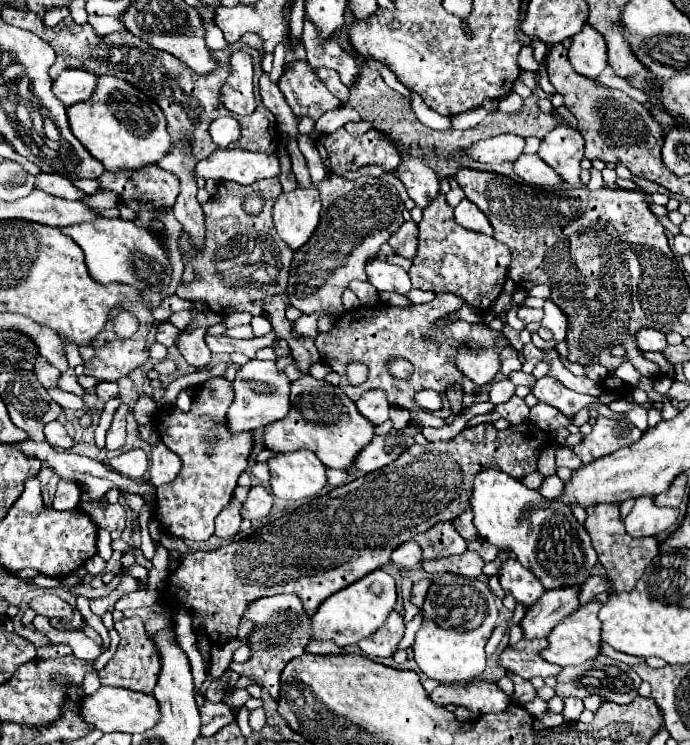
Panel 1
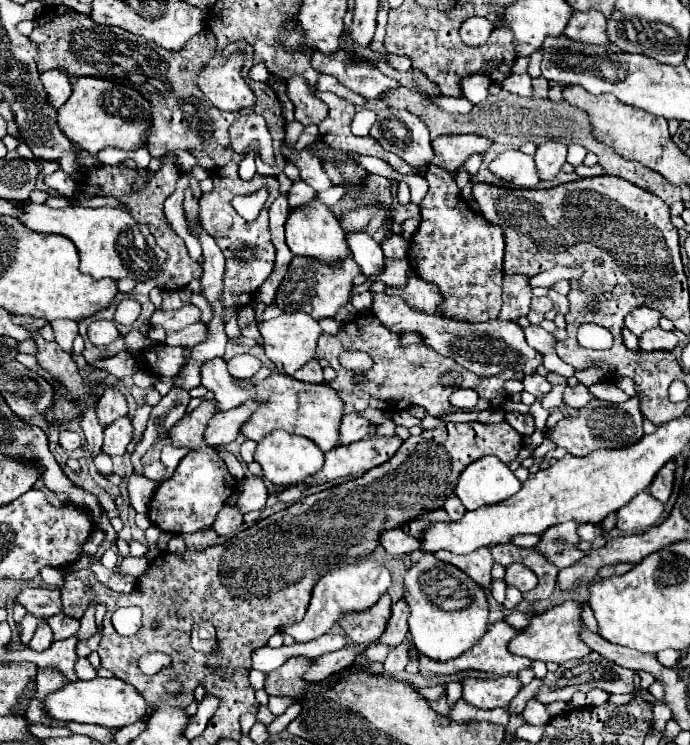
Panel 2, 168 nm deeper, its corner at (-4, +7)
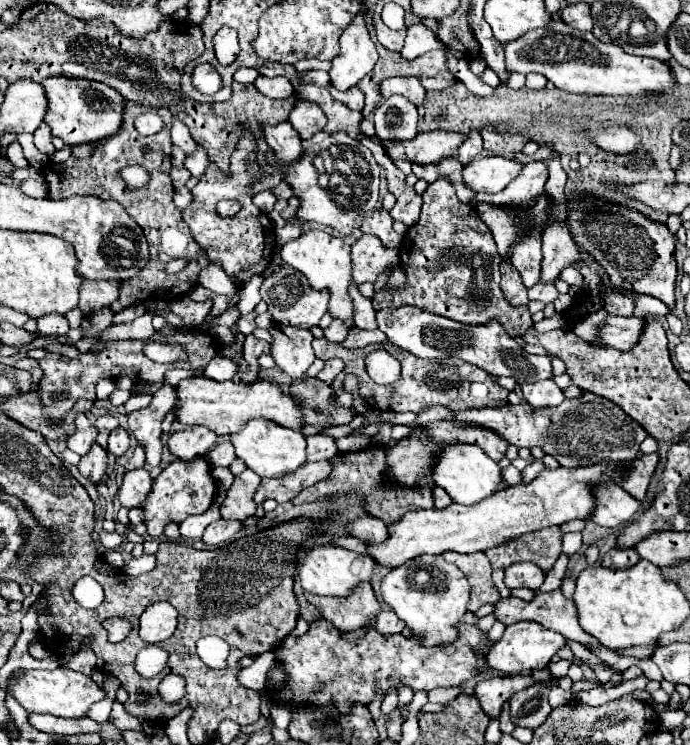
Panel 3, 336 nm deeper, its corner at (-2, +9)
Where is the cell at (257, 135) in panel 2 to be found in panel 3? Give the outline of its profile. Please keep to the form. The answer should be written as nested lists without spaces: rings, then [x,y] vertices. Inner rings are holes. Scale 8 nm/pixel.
[[[244,131],[236,145],[236,151],[230,158],[230,177],[226,177],[214,163],[208,163],[206,173],[200,177],[198,185],[190,191],[192,203],[182,211],[182,219],[188,223],[190,233],[194,235],[194,241],[208,251],[210,261],[220,261],[228,277],[234,279],[236,283],[248,283],[252,275],[260,275],[270,265],[272,251],[274,251],[274,229],[270,225],[270,219],[266,215],[262,217],[262,211],[252,205],[250,183],[264,177],[256,160],[252,170],[259,177],[249,177],[248,165],[254,161],[254,147],[256,147],[254,137],[248,131]],[[220,199],[238,199],[242,201],[242,209],[234,217],[222,219],[216,213],[216,203]]]

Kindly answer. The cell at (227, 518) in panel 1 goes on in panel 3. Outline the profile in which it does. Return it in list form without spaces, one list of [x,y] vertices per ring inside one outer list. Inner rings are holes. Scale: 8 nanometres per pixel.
[[[220,519],[220,521],[214,521],[214,523],[210,523],[206,527],[206,531],[202,535],[202,541],[206,545],[210,545],[210,547],[218,547],[218,545],[230,541],[240,529],[242,529],[240,521],[224,521],[224,519]]]

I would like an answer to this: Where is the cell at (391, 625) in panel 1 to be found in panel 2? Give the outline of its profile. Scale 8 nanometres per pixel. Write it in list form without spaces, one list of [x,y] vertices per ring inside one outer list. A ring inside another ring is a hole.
[[[384,593],[372,609],[362,611],[362,613],[346,613],[346,617],[340,621],[340,627],[358,645],[378,643],[386,631],[390,615],[392,615],[390,605],[392,605],[390,595]]]

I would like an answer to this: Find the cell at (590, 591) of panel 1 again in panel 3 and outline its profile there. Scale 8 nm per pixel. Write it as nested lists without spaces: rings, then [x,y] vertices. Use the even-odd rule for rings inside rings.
[[[610,549],[604,557],[602,557],[602,565],[604,567],[614,567],[614,569],[628,569],[632,565],[636,565],[640,561],[638,553],[634,549]]]

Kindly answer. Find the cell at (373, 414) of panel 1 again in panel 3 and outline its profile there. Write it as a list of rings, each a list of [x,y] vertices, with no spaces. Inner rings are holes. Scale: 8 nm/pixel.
[[[310,435],[306,437],[306,461],[324,461],[338,455],[332,437],[324,435]]]

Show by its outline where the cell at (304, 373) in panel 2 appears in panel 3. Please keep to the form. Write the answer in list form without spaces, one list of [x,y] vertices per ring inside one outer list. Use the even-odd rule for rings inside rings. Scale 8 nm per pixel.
[[[320,379],[292,381],[288,393],[302,401],[302,417],[308,425],[348,425],[354,417],[354,409],[338,409],[334,405],[334,389]]]

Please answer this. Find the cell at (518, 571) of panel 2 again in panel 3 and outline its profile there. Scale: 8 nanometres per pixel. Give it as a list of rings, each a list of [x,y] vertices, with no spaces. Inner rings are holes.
[[[514,563],[506,569],[504,583],[508,589],[528,587],[528,589],[536,591],[544,583],[544,573],[534,563]]]

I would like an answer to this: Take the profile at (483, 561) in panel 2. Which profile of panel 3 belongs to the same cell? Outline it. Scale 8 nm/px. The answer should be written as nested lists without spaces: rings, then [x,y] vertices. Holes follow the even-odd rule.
[[[448,551],[444,559],[452,565],[456,565],[466,579],[470,581],[470,601],[468,611],[476,611],[478,607],[486,603],[498,603],[500,593],[492,581],[492,567],[484,553],[470,553],[470,555],[458,555]]]

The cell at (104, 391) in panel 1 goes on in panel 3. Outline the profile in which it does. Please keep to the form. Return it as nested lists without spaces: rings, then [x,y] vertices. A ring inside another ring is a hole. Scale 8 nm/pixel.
[[[100,415],[96,419],[96,427],[98,427],[98,441],[102,449],[106,449],[106,441],[108,441],[108,435],[118,427],[118,419],[114,419],[114,415]]]

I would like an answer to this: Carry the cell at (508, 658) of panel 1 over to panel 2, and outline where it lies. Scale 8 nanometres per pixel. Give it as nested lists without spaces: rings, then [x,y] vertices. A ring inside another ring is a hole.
[[[498,621],[498,623],[492,623],[486,631],[486,635],[478,641],[478,645],[470,651],[466,651],[464,655],[460,655],[458,659],[450,659],[450,661],[444,661],[444,663],[438,663],[438,661],[432,661],[432,659],[426,659],[420,655],[420,671],[426,675],[426,677],[432,677],[432,675],[448,675],[448,673],[458,673],[458,671],[464,671],[464,669],[476,669],[476,671],[486,671],[486,673],[494,673],[494,675],[516,675],[518,671],[522,669],[528,669],[532,667],[532,661],[530,659],[524,659],[524,657],[518,657],[518,655],[512,655],[508,651],[508,643],[512,641],[514,635],[518,635],[520,629],[508,625],[506,621]]]

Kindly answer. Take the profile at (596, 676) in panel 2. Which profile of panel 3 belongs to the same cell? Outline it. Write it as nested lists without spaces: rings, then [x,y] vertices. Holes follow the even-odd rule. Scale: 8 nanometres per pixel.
[[[546,681],[546,683],[536,683],[524,691],[514,693],[510,697],[510,719],[516,727],[526,727],[526,729],[538,729],[550,715],[552,707],[546,703],[550,685],[558,685],[558,681]]]

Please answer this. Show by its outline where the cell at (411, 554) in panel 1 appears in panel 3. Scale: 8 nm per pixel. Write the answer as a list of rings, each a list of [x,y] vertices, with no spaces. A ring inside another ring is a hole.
[[[362,515],[356,521],[346,525],[346,531],[352,537],[358,537],[362,541],[384,541],[388,537],[388,529],[386,523],[380,519],[374,519],[372,515]]]

